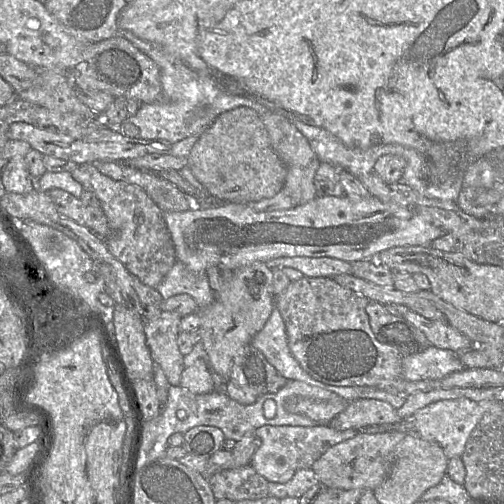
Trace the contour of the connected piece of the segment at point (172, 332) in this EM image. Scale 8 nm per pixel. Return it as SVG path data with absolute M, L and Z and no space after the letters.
M161 311L155 319L144 323L146 344L151 357L163 370L171 386L179 385L185 368L176 341L180 319L175 312Z

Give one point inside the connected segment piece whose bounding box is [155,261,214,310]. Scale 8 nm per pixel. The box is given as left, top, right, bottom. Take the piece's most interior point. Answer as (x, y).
(180, 280)

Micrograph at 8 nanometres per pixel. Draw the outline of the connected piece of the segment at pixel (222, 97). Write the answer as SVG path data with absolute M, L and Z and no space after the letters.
M119 30L118 34L147 54L160 68L162 98L152 103L141 104L137 113L128 118L128 122L138 127L139 138L170 142L172 144L170 154L188 157L198 136L224 112L238 107L247 107L260 115L269 110L267 106L251 98L224 91L215 80L191 70L180 60L167 54L159 44L138 38L130 31Z

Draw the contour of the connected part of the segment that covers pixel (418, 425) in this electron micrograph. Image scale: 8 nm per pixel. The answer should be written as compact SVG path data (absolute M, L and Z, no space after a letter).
M457 398L431 403L416 411L410 420L413 432L427 441L438 443L449 460L462 457L468 439L482 417L483 412L479 402L468 398Z

